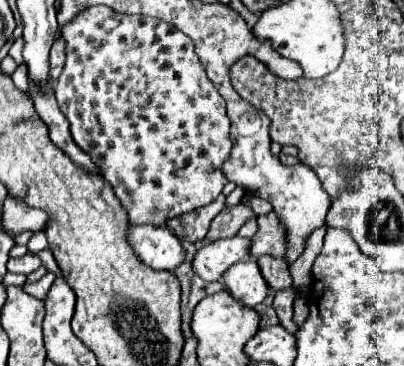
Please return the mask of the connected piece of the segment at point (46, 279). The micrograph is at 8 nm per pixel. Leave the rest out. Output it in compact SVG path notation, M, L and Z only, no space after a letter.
M47 272L39 282L35 282L35 284L25 284L23 290L25 290L27 294L31 294L31 296L35 296L35 298L41 300L43 296L47 296L47 290L51 288L53 280L55 280L55 274L53 274L53 272Z

